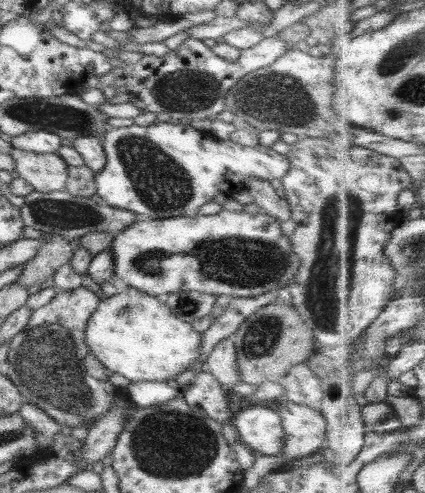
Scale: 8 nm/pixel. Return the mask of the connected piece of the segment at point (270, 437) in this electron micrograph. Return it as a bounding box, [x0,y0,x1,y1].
[231,407,284,455]

